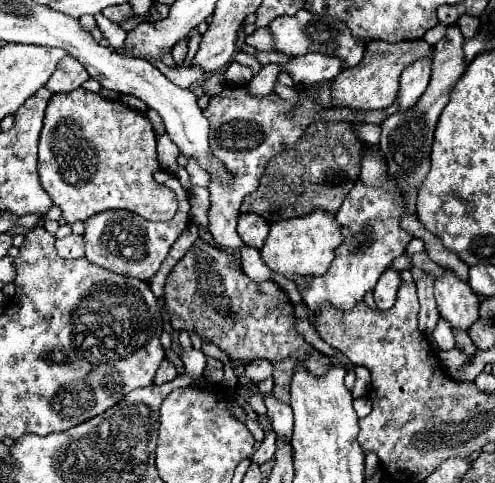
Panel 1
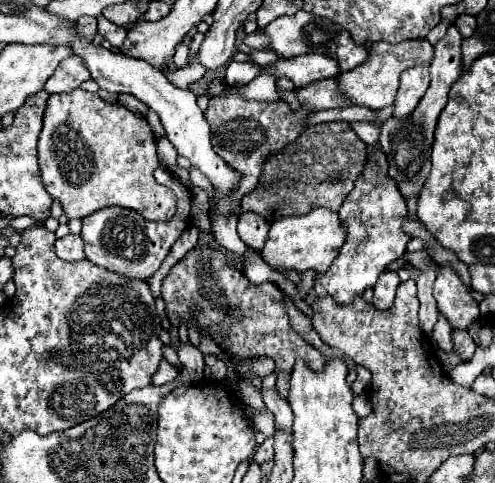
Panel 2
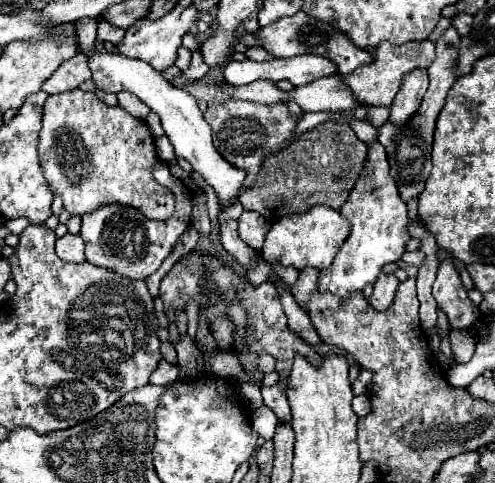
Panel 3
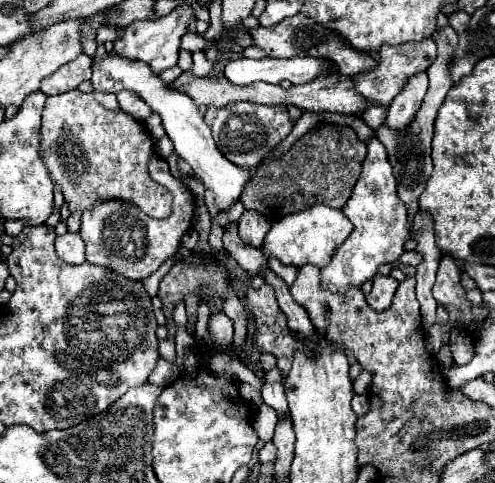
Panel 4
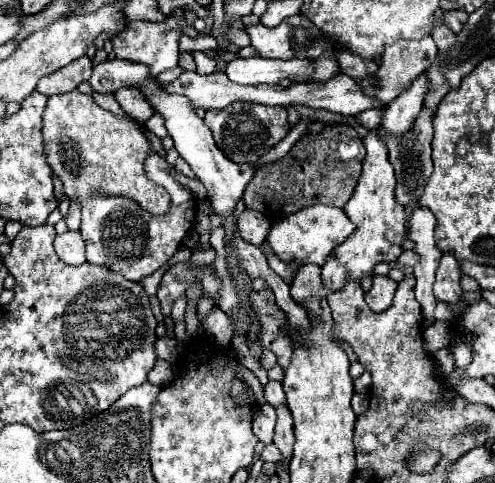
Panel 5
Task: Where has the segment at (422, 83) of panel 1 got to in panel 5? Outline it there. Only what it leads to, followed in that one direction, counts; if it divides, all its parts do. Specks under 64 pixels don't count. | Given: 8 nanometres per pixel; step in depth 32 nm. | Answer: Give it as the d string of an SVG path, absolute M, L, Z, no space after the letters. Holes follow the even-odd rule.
M422 74L414 80L414 84L410 84L406 92L402 92L396 100L392 100L384 108L382 128L390 136L400 138L414 128L414 122L424 104L424 92L426 92L426 76Z

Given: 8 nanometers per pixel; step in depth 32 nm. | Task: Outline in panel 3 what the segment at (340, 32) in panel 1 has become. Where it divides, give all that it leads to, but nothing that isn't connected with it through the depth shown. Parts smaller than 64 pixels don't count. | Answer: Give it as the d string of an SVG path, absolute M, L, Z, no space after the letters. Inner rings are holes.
M298 12L294 16L278 20L276 24L260 28L254 32L254 36L258 38L260 46L268 54L272 54L274 58L292 58L292 56L300 56L300 54L316 54L316 56L324 56L324 58L332 60L338 66L340 74L352 74L356 68L372 64L370 52L356 48L342 32L338 32L338 28L332 28L330 24L314 20L314 18L306 16L304 12Z

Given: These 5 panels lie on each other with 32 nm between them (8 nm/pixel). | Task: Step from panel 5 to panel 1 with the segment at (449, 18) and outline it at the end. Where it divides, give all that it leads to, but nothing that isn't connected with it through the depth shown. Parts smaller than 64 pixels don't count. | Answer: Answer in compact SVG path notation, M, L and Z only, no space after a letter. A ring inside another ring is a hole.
M460 16L456 26L460 28L464 38L472 38L476 34L476 30L478 30L478 18L474 18L474 16Z

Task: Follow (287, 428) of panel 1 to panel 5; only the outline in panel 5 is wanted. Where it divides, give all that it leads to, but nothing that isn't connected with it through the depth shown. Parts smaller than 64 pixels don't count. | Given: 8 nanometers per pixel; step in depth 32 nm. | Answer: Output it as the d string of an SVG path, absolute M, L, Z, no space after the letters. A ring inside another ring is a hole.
M270 380L266 386L264 386L264 396L266 396L266 402L270 406L280 406L280 404L286 404L286 396L284 396L284 390L282 390L282 384L276 382L276 380Z

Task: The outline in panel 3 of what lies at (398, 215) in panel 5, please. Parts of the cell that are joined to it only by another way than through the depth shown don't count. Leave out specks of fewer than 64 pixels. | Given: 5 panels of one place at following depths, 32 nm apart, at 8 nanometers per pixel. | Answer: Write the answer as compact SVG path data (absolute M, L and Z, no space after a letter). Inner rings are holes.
M378 140L368 146L364 170L340 212L350 220L352 230L342 248L338 250L334 262L320 272L318 288L346 298L348 292L362 290L366 284L374 284L376 276L380 274L380 268L388 262L398 262L406 250L406 242L410 240L410 234L406 230L406 204L398 196L396 182L390 182L390 166L386 160L384 146Z

